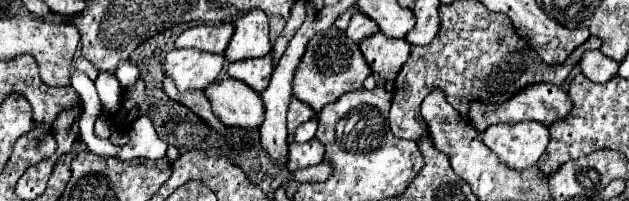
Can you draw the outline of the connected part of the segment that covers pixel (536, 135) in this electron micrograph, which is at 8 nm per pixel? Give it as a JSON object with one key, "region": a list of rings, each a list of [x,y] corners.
{"region":[[[498,123],[482,133],[482,141],[510,169],[526,169],[538,163],[546,151],[550,133],[540,123]]]}

